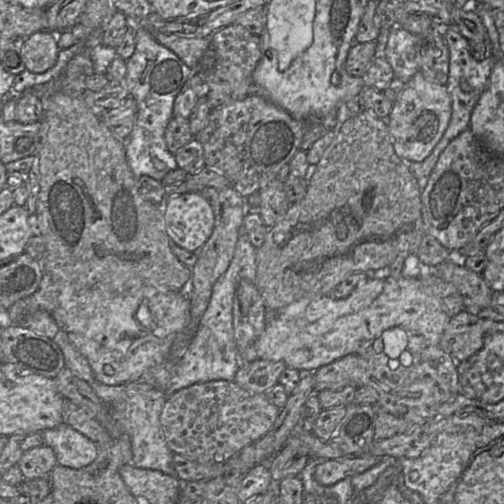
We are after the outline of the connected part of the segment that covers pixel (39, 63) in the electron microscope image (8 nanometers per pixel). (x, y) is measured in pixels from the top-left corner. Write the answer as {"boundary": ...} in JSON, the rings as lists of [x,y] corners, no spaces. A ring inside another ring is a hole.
{"boundary":[[[49,30],[37,31],[27,37],[22,49],[26,69],[41,74],[52,68],[60,52],[57,40],[57,34]]]}

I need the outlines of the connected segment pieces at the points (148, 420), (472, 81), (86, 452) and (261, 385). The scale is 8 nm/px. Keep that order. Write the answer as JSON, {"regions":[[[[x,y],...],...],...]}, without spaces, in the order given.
{"regions":[[[[59,330],[53,341],[60,348],[65,366],[78,378],[86,381],[98,398],[109,408],[121,433],[128,435],[131,441],[131,464],[138,468],[157,470],[164,474],[175,476],[173,467],[174,453],[168,448],[160,424],[160,414],[166,403],[167,396],[145,380],[108,386],[100,383],[94,377],[86,358],[74,347],[67,334]]],[[[472,1],[472,11],[479,16],[488,32],[489,56],[482,61],[476,61],[469,52],[468,40],[463,37],[455,27],[447,26],[444,28],[444,36],[449,49],[449,75],[446,86],[451,97],[450,122],[442,138],[426,159],[421,162],[403,160],[410,172],[416,178],[421,190],[427,185],[431,172],[443,150],[454,138],[469,128],[472,111],[489,82],[494,62],[496,59],[500,60],[499,35],[494,24],[494,11],[485,5],[475,3],[474,1]]],[[[64,422],[41,433],[43,445],[55,452],[59,465],[80,469],[91,464],[98,455],[93,441]]],[[[255,359],[250,363],[243,363],[235,374],[234,381],[243,389],[264,393],[268,388],[278,383],[286,365],[283,361]]]]}

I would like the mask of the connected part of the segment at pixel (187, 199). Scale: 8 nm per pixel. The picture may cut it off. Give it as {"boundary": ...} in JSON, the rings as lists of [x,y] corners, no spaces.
{"boundary":[[[197,191],[169,199],[163,205],[165,232],[171,244],[195,252],[209,239],[214,227],[211,205]]]}

